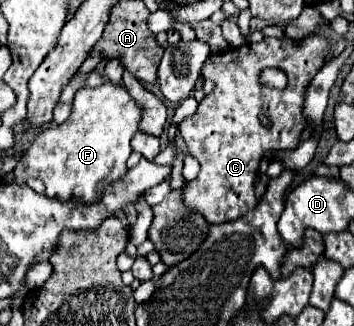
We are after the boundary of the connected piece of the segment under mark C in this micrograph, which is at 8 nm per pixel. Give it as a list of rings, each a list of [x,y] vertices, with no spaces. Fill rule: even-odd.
[[[311,35],[299,43],[295,43],[293,39],[265,37],[259,43],[245,43],[237,49],[209,55],[201,73],[203,79],[211,79],[215,83],[215,89],[203,97],[197,113],[191,119],[179,123],[179,131],[187,143],[187,151],[201,163],[197,179],[193,179],[183,187],[183,199],[187,207],[201,213],[209,223],[235,221],[257,207],[255,179],[259,175],[259,163],[269,149],[295,149],[299,145],[299,135],[305,129],[305,119],[301,117],[303,93],[311,83],[311,79],[315,77],[315,73],[323,67],[331,47],[333,47],[331,41],[321,35]],[[265,67],[281,69],[289,79],[287,87],[281,91],[261,87],[257,83],[257,73]],[[261,117],[267,117],[269,125],[263,125]]]

